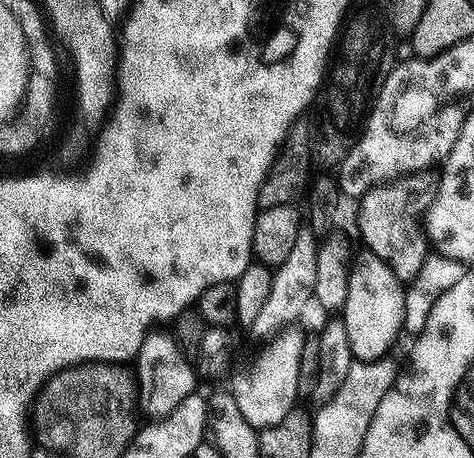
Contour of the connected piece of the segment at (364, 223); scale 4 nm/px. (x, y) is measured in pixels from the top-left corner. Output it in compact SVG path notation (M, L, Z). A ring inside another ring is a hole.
M410 173L398 178L392 185L372 187L369 192L361 196L361 239L365 247L377 258L381 258L391 268L395 277L402 281L412 281L423 269L425 260L431 254L431 247L424 238L413 239L413 223L405 219L408 213L409 198L420 187L429 183L428 174Z

